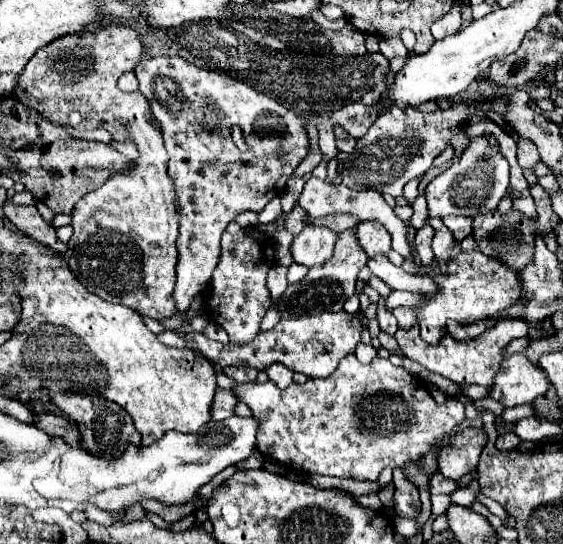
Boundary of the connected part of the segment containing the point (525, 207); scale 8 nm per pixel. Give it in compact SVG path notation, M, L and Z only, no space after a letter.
M528 189L522 191L522 197L512 203L512 209L514 209L514 211L520 211L520 213L522 213L526 219L530 219L530 221L536 221L536 207L534 207L534 201L532 201Z

